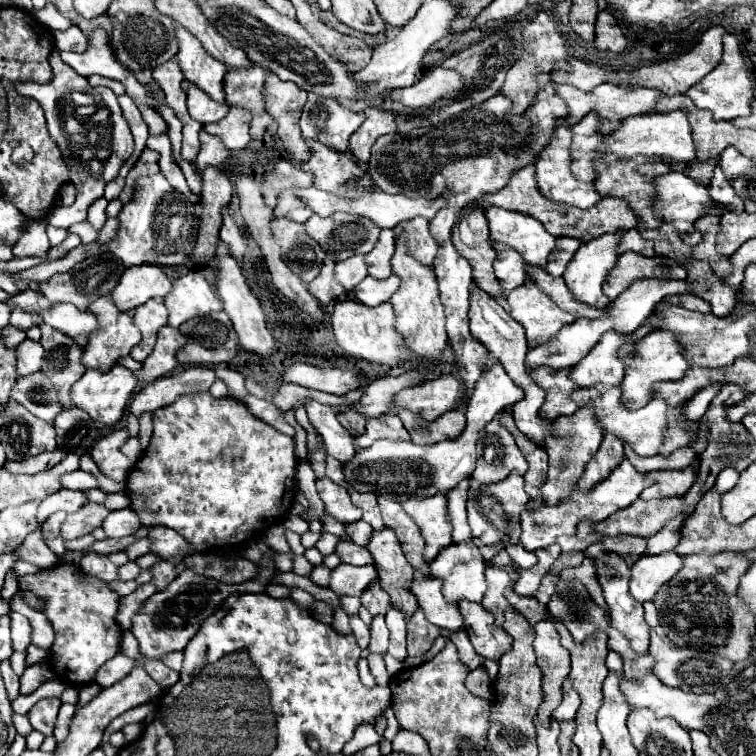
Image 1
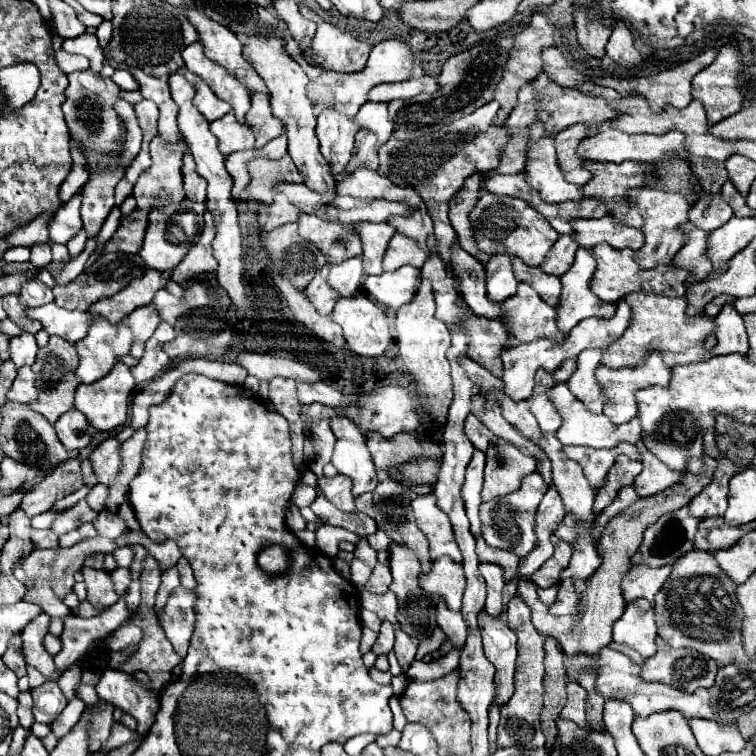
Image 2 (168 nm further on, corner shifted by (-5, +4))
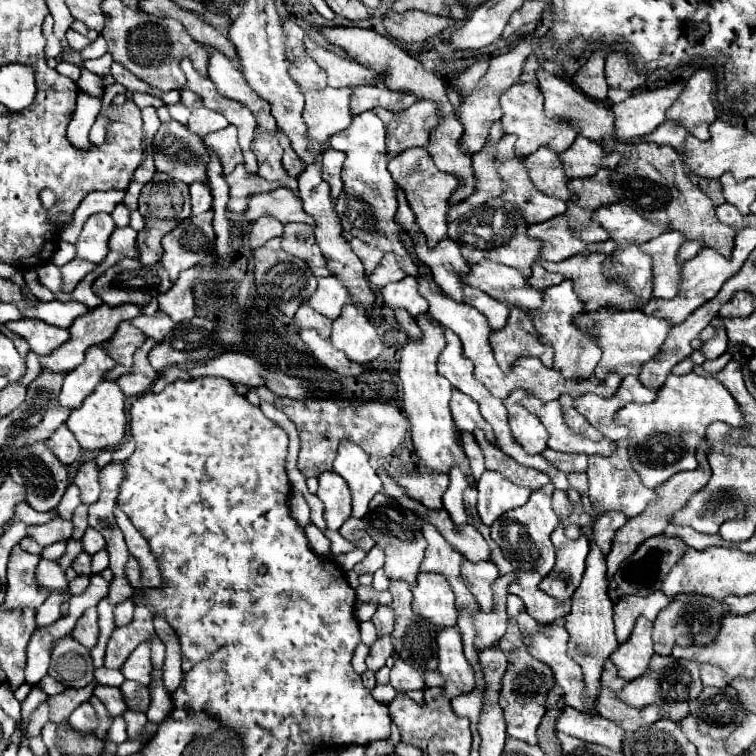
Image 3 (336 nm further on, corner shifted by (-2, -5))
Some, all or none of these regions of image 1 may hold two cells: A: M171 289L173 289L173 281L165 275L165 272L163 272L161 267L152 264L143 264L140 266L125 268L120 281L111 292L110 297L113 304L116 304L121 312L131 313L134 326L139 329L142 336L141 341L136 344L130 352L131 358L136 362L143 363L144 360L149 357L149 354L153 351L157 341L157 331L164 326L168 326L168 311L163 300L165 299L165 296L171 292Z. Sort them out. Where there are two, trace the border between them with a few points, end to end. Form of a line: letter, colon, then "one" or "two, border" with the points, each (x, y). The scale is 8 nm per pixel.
A: two, border (162, 300), (160, 298), (151, 298), (130, 312)

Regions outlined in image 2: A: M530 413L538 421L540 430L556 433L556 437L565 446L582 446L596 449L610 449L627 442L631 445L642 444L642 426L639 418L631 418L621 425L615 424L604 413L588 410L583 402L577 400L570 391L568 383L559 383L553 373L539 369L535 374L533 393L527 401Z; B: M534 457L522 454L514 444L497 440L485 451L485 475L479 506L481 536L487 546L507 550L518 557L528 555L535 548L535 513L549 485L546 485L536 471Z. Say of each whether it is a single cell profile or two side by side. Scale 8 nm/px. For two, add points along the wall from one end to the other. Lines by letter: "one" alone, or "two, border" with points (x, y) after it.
A: two, border (558, 384), (547, 393), (562, 419), (556, 432)
B: two, border (534, 472), (531, 471), (524, 476), (520, 480), (519, 485), (512, 491), (483, 501)

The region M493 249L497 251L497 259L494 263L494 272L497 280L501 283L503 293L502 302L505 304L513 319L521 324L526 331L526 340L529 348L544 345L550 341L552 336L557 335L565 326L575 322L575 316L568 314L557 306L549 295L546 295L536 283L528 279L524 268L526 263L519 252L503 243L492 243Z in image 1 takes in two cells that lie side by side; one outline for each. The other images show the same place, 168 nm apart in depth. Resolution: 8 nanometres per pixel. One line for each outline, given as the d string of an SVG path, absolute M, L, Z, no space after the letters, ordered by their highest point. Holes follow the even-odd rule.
M492 243L492 246L497 251L494 272L501 283L502 293L506 294L522 286L522 283L528 279L524 270L526 263L521 254L510 246L503 243Z
M530 279L503 294L502 302L513 319L526 331L529 348L544 345L544 342L550 341L552 336L576 319L573 314L557 306Z

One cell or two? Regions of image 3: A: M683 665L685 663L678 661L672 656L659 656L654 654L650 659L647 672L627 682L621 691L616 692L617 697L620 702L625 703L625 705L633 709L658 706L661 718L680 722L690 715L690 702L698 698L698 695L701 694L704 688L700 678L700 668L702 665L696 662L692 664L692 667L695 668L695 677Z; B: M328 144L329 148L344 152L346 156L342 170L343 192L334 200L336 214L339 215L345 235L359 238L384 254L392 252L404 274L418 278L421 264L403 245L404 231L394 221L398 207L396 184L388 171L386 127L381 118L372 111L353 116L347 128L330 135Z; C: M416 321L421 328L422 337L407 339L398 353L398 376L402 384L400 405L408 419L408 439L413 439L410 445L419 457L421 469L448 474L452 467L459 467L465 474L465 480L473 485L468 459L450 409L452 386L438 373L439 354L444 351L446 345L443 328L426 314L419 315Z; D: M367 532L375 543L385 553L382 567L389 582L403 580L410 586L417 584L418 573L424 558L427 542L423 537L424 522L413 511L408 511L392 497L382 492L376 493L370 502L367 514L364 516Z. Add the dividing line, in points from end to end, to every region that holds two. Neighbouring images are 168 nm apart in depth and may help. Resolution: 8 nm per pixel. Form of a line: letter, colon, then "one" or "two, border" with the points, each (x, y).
A: one
B: one
C: one
D: one

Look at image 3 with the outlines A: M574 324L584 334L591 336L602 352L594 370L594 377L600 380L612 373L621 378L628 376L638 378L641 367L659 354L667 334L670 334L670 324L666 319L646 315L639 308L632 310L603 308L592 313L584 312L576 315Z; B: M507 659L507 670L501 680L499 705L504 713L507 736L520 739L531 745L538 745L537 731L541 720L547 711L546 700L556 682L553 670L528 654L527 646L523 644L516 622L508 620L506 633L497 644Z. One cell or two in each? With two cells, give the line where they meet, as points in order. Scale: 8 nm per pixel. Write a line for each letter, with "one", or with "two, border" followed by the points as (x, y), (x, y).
A: one
B: one

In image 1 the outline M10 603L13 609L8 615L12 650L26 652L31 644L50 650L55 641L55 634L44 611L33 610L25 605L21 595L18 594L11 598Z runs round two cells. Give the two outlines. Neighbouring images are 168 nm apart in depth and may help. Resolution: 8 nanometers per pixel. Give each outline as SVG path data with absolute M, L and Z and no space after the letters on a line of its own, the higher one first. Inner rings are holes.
M18 594L11 598L10 603L14 611L23 614L29 619L32 629L32 644L39 646L39 648L50 650L55 641L55 634L53 633L51 622L45 616L44 611L33 610L30 606L25 605L21 595Z
M12 610L10 617L10 635L12 639L12 650L14 652L26 652L31 641L31 624L23 614Z

